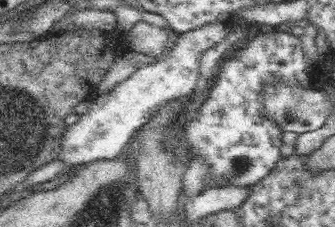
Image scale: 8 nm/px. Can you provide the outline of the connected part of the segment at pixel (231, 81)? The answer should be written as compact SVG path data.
M284 31L257 35L243 50L221 62L220 74L210 85L208 99L202 104L196 120L189 122L185 132L186 143L191 148L190 151L200 150L202 154L208 156L208 161L212 164L212 172L209 176L213 178L222 176L226 182L231 184L241 184L243 186L245 184L256 184L270 173L277 161L282 159L281 151L279 151L282 146L280 140L282 132L263 115L263 103L261 103L261 97L259 97L259 86L267 76L271 78L269 74L280 74L282 78L286 78L289 82L294 82L299 86L307 86L314 71L308 67L306 62L299 37Z

